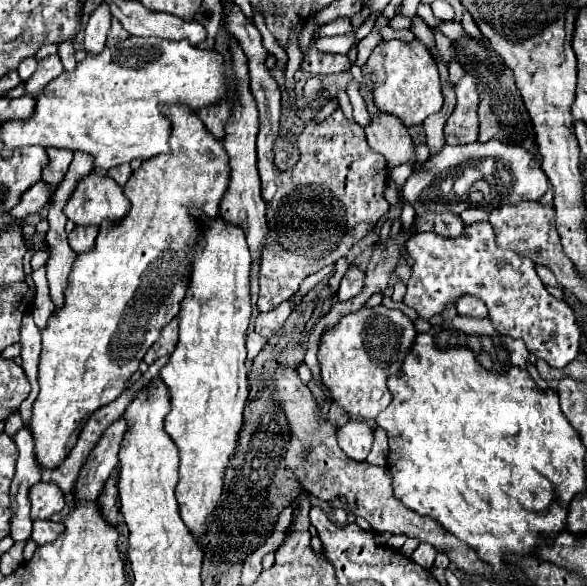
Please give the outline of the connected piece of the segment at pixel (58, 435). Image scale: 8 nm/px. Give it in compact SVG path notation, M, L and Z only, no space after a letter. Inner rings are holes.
M174 103L174 107L162 107L162 113L172 123L170 155L144 159L140 169L132 173L124 185L124 193L132 203L126 219L122 219L118 227L100 227L94 249L76 257L66 285L66 303L58 315L48 319L46 329L42 329L38 369L40 393L32 405L28 423L28 429L34 435L34 455L40 469L54 469L66 459L90 415L124 391L130 377L138 371L138 363L158 339L162 327L178 315L188 289L192 261L190 243L200 237L200 225L188 209L200 209L208 217L220 213L220 199L230 179L228 157L222 143L214 139L204 129L198 115L186 111L186 107Z

